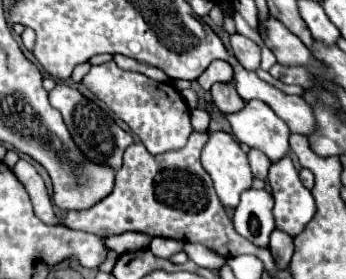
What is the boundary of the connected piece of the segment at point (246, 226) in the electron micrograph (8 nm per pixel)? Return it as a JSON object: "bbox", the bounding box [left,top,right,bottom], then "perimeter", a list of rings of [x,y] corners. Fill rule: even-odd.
{"bbox":[234,189,274,247],"perimeter":[[[246,189],[234,209],[234,229],[254,245],[268,247],[268,237],[274,231],[272,205],[274,199],[266,189]]]}

